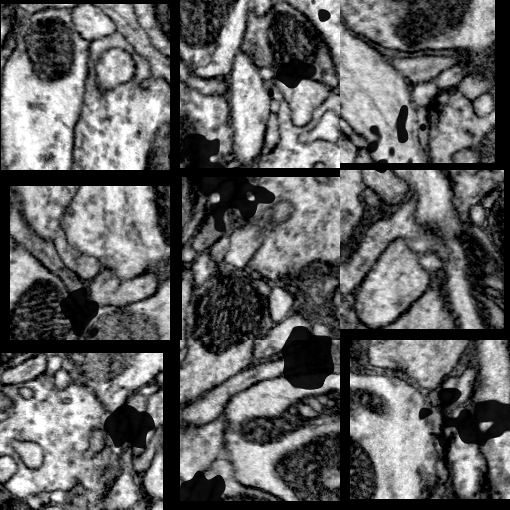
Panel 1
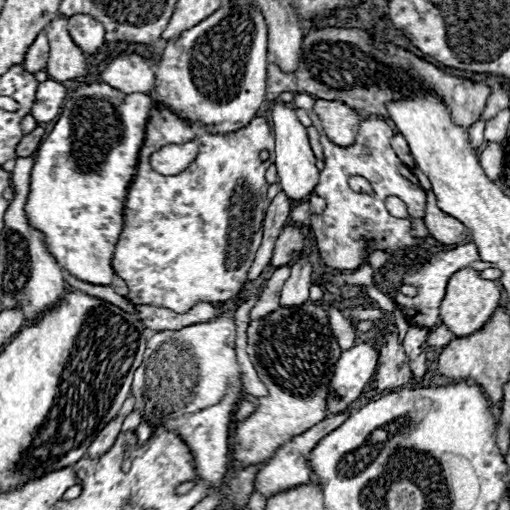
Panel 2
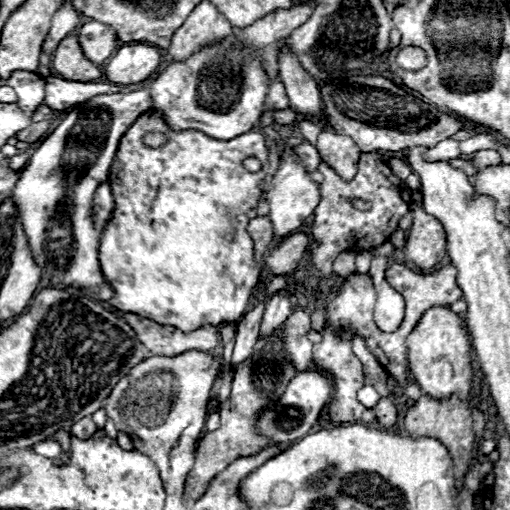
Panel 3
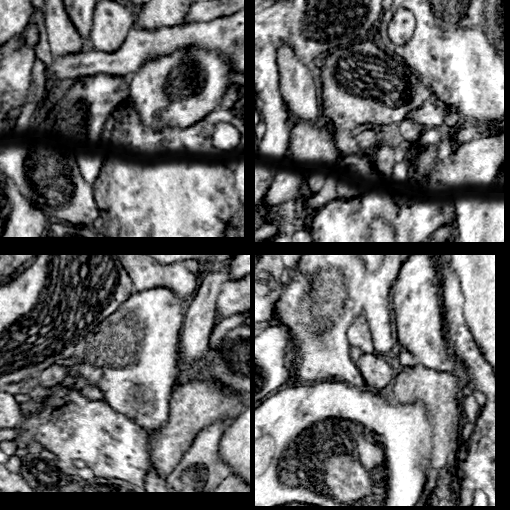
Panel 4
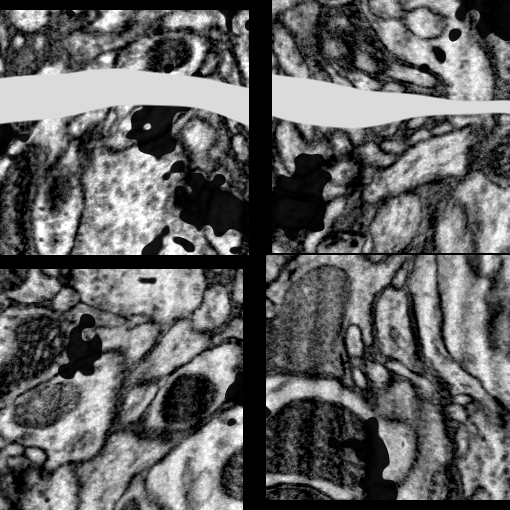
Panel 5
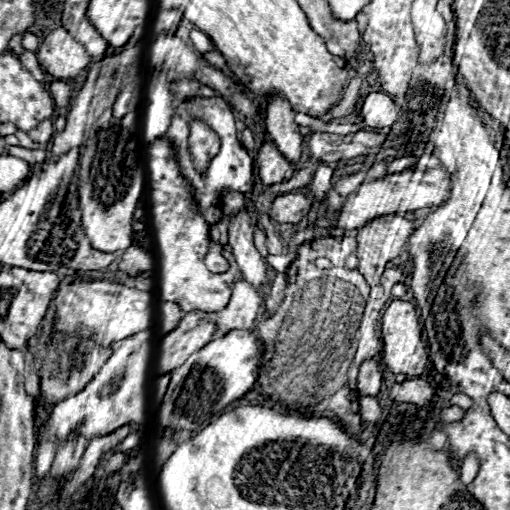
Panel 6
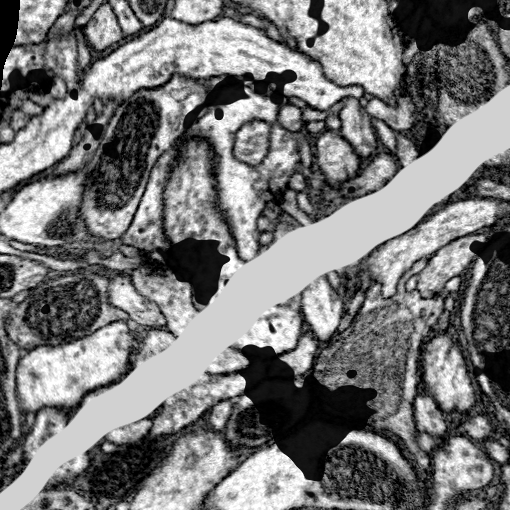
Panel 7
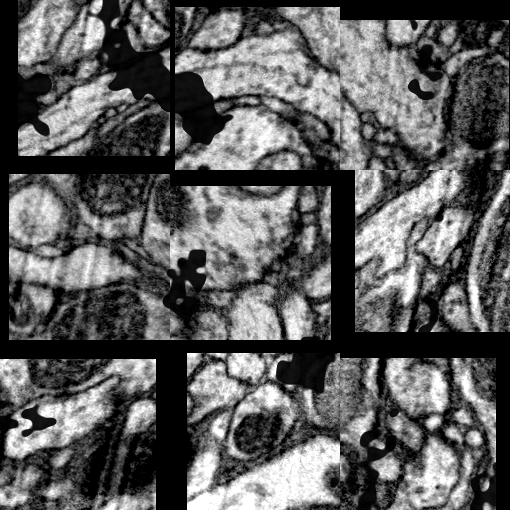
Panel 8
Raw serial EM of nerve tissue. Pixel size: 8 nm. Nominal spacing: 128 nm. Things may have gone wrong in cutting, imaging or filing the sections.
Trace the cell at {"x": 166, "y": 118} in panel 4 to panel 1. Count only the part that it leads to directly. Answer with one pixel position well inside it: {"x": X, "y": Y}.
{"x": 205, "y": 11}

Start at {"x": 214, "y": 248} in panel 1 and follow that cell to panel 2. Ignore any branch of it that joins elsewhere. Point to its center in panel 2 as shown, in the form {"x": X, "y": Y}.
{"x": 269, "y": 300}

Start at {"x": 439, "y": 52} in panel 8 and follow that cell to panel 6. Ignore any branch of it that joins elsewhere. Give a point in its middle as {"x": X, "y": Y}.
{"x": 342, "y": 39}

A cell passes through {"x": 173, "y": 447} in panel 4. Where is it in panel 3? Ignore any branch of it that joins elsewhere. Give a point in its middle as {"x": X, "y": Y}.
{"x": 253, "y": 385}

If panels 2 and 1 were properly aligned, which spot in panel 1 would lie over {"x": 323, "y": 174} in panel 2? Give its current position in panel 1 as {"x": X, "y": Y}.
{"x": 276, "y": 160}

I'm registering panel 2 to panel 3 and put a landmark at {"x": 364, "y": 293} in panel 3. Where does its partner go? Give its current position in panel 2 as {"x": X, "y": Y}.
{"x": 384, "y": 276}

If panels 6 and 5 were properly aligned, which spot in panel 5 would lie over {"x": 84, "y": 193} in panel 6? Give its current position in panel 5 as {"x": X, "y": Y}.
{"x": 25, "y": 215}

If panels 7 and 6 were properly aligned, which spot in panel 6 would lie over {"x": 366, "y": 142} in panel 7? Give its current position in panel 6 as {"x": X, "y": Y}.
{"x": 296, "y": 168}

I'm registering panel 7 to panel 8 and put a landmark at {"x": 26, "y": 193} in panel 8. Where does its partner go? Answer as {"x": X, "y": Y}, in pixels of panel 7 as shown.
{"x": 15, "y": 209}

